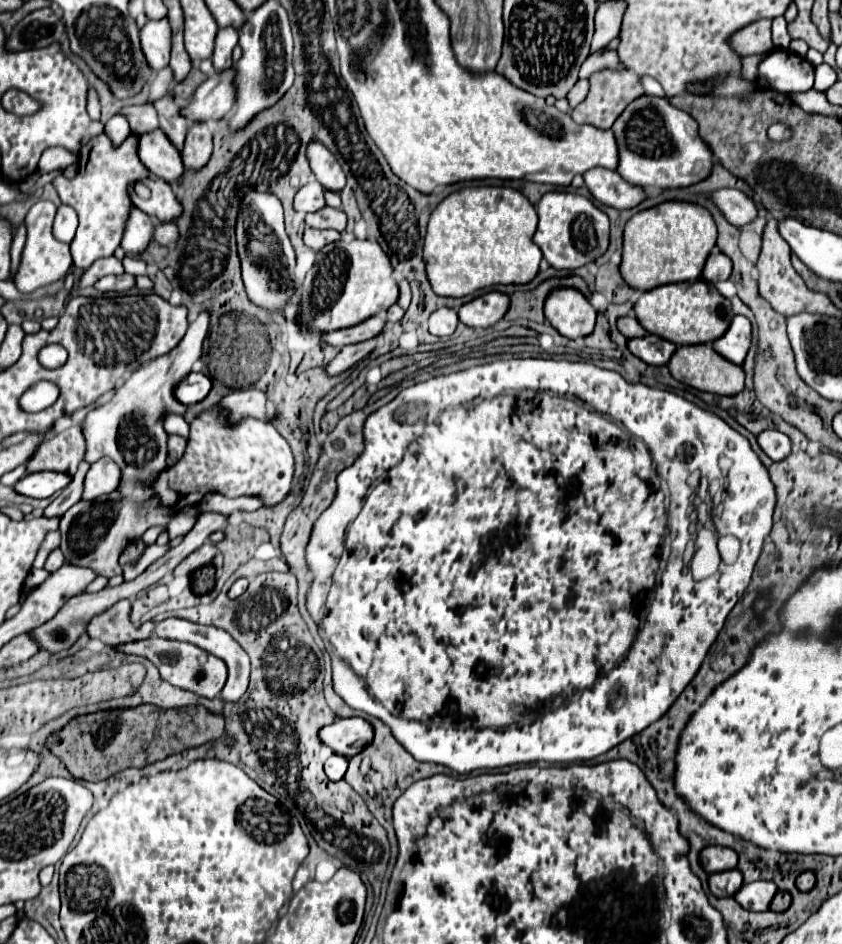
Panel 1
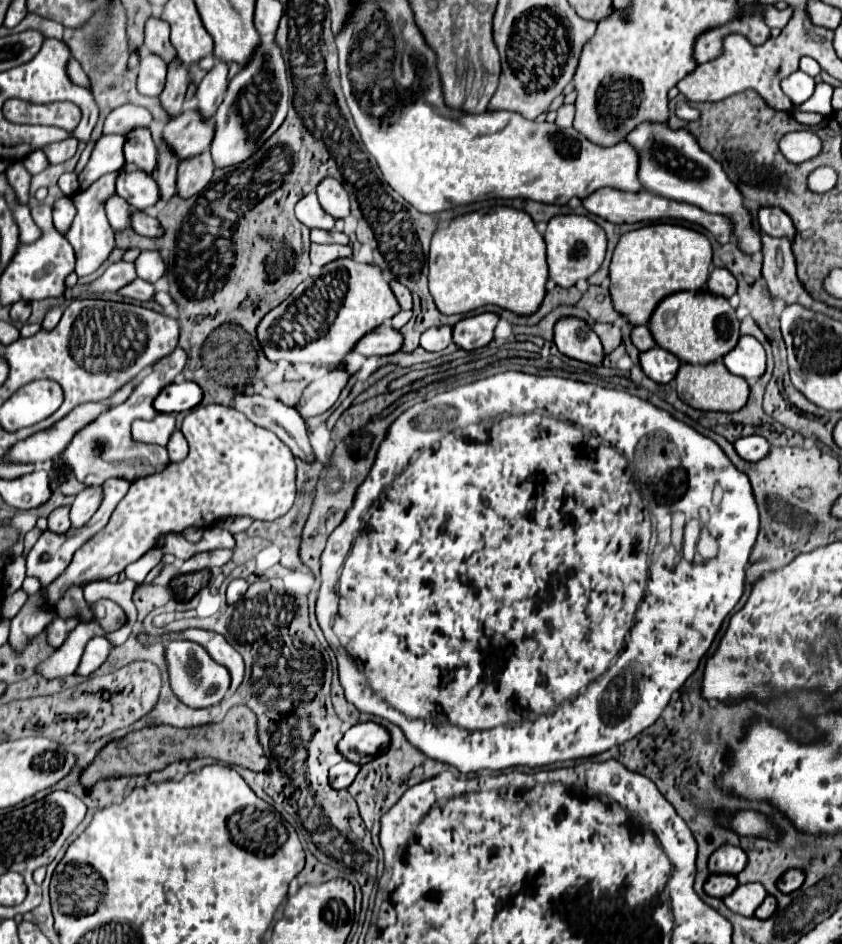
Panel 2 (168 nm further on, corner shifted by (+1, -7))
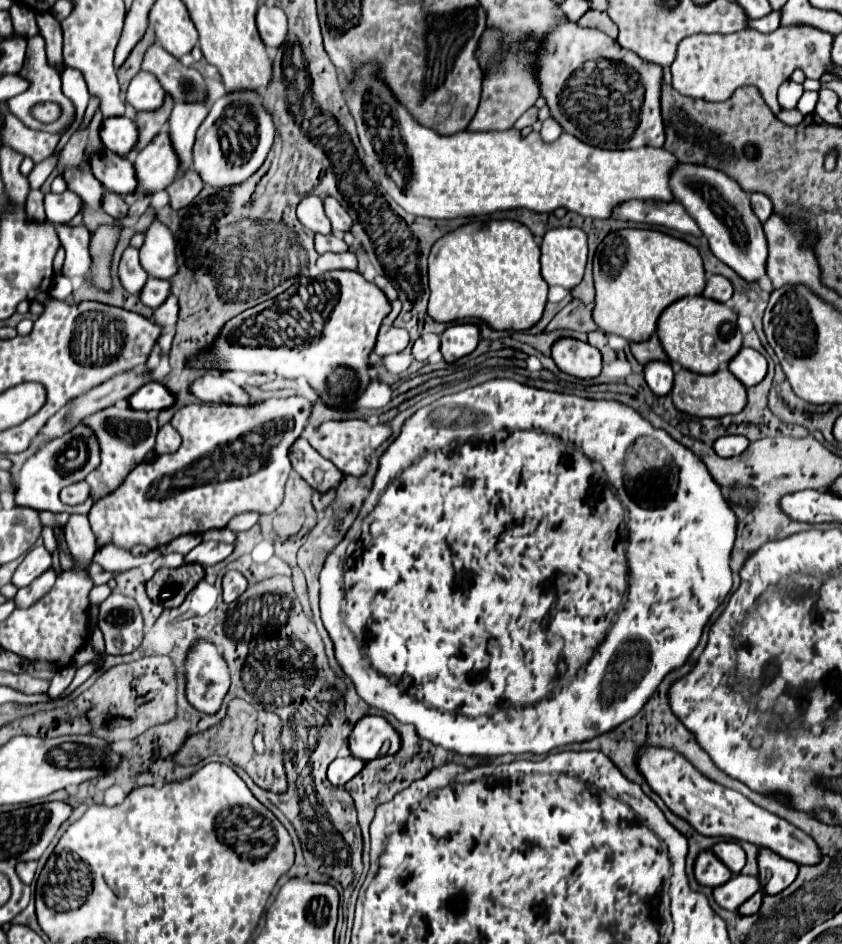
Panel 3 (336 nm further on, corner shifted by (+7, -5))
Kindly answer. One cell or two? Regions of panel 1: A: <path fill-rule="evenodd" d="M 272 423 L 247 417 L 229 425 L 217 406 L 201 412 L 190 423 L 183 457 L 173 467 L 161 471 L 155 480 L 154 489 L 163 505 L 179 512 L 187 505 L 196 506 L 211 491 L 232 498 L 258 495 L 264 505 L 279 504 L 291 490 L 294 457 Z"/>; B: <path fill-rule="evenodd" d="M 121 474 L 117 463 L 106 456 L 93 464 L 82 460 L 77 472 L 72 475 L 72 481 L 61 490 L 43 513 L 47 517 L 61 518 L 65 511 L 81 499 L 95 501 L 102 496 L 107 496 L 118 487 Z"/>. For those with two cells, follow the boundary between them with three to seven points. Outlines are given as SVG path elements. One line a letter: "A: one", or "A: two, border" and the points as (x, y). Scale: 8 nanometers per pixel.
A: one
B: two, border (90, 464), (83, 479), (82, 498)

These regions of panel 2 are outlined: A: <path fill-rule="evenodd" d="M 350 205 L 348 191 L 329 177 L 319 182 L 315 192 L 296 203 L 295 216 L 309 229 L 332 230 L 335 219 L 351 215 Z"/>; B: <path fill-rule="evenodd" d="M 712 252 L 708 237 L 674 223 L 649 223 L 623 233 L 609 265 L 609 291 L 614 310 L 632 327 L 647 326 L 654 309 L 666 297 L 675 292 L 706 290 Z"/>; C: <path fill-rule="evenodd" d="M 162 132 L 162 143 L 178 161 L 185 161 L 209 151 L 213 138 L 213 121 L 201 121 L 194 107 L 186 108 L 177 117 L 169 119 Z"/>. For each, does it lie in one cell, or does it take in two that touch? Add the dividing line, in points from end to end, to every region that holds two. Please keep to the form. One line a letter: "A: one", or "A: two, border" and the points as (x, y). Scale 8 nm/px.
A: two, border (316, 191), (321, 207), (334, 219)
B: one
C: one

